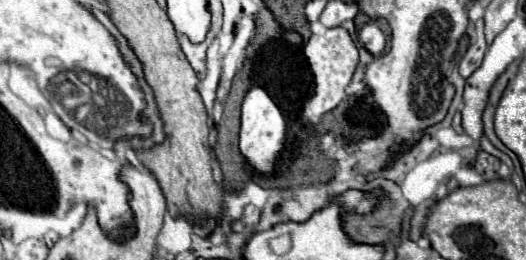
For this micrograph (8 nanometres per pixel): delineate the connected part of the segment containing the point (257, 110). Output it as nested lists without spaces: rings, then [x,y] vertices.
[[[255,85],[246,93],[242,101],[242,125],[240,125],[240,151],[248,159],[248,163],[260,171],[270,173],[274,169],[274,161],[284,147],[286,121],[278,109],[278,105],[262,87]]]

